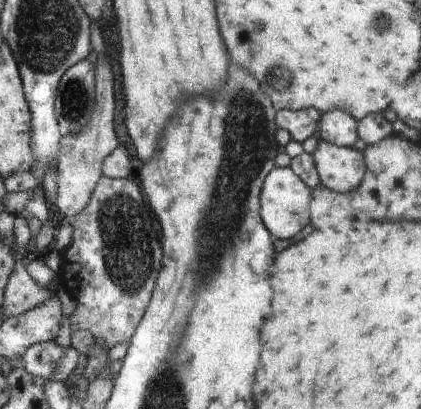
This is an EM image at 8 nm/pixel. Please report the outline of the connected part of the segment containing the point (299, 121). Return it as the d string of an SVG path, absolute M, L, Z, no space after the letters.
M305 108L295 111L291 109L281 109L278 113L279 129L288 131L291 137L299 143L309 139L321 119L322 113L315 108Z

